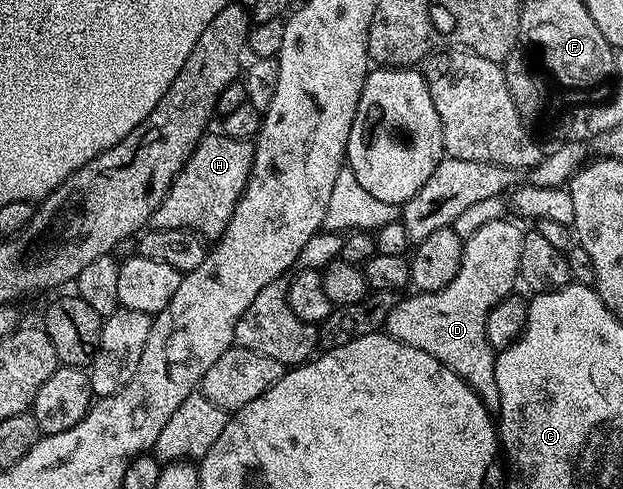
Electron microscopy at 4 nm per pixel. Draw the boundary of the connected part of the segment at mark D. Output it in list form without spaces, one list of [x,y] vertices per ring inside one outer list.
[[[509,218],[479,226],[465,240],[461,269],[452,282],[438,292],[417,292],[406,300],[398,299],[384,326],[384,331],[399,342],[415,346],[415,350],[423,350],[455,370],[490,410],[500,409],[501,403],[493,369],[495,350],[487,342],[487,314],[514,291],[513,283],[518,283],[522,235],[522,229],[517,229]]]

